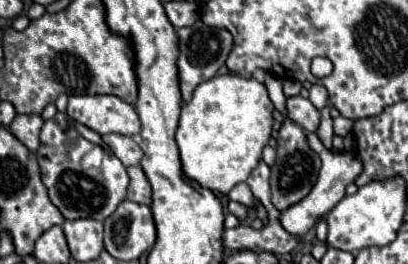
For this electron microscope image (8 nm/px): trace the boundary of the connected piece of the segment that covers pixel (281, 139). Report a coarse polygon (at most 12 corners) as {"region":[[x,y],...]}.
{"region":[[285,120],[271,168],[277,210],[301,202],[321,160],[303,128]]}

